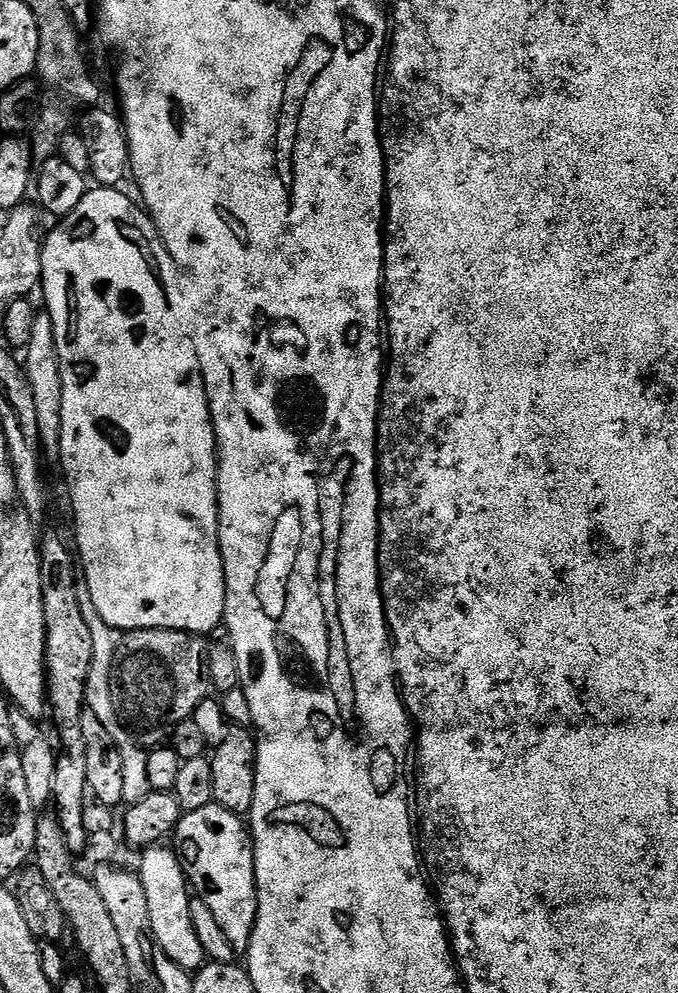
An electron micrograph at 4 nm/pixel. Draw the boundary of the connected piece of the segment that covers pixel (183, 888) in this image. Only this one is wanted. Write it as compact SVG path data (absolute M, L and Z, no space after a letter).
M153 846L141 855L144 857L140 860L138 875L142 886L145 887L146 906L150 906L150 926L154 930L154 938L158 938L158 946L162 946L168 959L183 968L185 972L192 974L203 968L206 963L204 947L198 940L198 934L192 921L193 897L190 895L190 885L187 876L184 875L184 866L180 862L179 855L171 847L168 847L169 849L164 847Z

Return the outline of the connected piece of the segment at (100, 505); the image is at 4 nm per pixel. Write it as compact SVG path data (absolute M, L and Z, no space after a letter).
M96 186L96 187L93 187L93 188L92 188L92 189L91 189L91 190L89 190L89 191L88 191L88 193L86 193L86 195L84 195L84 197L83 197L83 198L82 198L82 202L78 202L78 206L77 206L77 207L76 207L76 208L75 208L75 210L73 210L73 211L72 211L72 213L71 213L71 214L69 214L69 215L68 215L68 216L65 216L65 217L63 217L63 219L61 219L61 220L60 220L60 221L59 221L59 223L57 223L57 224L60 224L60 225L58 225L58 226L57 226L57 228L56 228L56 229L54 229L54 230L53 230L53 232L52 232L52 233L50 233L50 234L49 234L49 236L48 236L48 233L47 233L47 236L46 236L46 239L45 239L45 240L44 240L44 241L43 241L43 245L44 245L44 249L43 249L43 250L42 250L42 274L41 274L41 275L40 275L40 279L41 279L41 281L42 281L42 293L43 293L43 292L44 292L44 300L45 300L45 302L46 302L46 303L48 303L48 305L46 305L46 311L47 311L47 314L48 314L48 316L49 316L49 318L50 318L50 319L51 319L51 320L52 320L52 325L53 325L53 326L54 326L54 332L55 332L55 338L56 338L56 345L57 345L57 346L58 346L58 352L59 352L59 358L60 358L60 365L61 365L61 366L62 366L62 438L61 438L61 439L60 439L60 459L59 459L59 463L60 463L60 464L61 464L61 465L63 465L63 464L64 464L64 476L65 476L65 478L66 478L66 479L68 479L68 492L69 492L69 494L70 494L70 495L72 495L72 516L73 516L73 518L74 518L74 519L76 519L76 540L75 540L75 539L74 539L74 544L75 544L75 547L76 547L76 548L77 548L77 549L78 549L78 560L79 560L79 563L80 563L80 564L81 564L81 565L82 565L82 580L83 580L83 583L84 583L84 584L85 584L85 585L86 585L86 586L87 586L87 588L88 588L88 589L89 589L89 590L90 590L90 598L94 598L94 606L95 606L95 607L96 607L96 609L97 609L97 610L98 610L98 614L99 614L99 615L100 615L100 616L101 616L101 618L102 618L102 619L103 619L103 620L105 620L105 622L106 622L106 623L107 623L107 624L108 624L108 625L109 625L109 626L110 626L110 627L112 627L112 628L114 628L114 629L117 629L117 630L123 630L123 631L124 631L124 632L125 632L125 633L130 633L130 632L135 632L135 631L136 631L136 629L137 629L137 628L169 628L169 629L170 629L170 630L174 630L174 631L175 631L175 632L191 632L191 633L193 633L193 634L201 634L201 633L200 633L200 632L204 632L204 633L203 633L203 634L210 634L210 633L212 633L212 631L213 631L213 630L214 630L214 629L216 629L216 628L218 628L218 627L221 627L221 624L222 624L222 621L223 621L223 619L224 619L224 563L223 563L223 562L222 562L222 554L221 554L221 553L220 553L220 502L219 502L219 499L218 499L218 497L217 497L217 494L216 494L216 474L217 474L217 471L218 471L218 453L217 453L217 450L216 450L216 431L215 431L215 430L214 430L214 426L213 426L213 425L212 425L212 411L211 411L211 410L210 410L210 406L209 406L209 405L208 405L208 391L207 391L207 390L206 390L206 386L205 386L205 385L204 385L204 375L203 375L203 374L202 374L202 366L201 366L201 365L200 365L200 363L199 363L199 362L198 362L198 350L197 350L197 349L196 349L196 347L195 347L195 346L194 346L194 338L193 338L193 337L192 337L192 322L191 322L191 319L190 319L190 313L189 313L189 310L188 310L188 301L187 301L187 300L185 300L185 298L184 298L184 289L183 289L183 287L182 287L182 272L181 272L181 269L179 269L179 268L177 268L177 266L176 266L176 263L174 263L174 262L173 262L173 260L172 260L172 256L171 256L171 255L170 255L170 253L168 253L168 248L167 248L167 247L166 247L166 245L165 245L165 244L164 244L164 243L163 243L163 242L162 242L162 238L161 238L161 237L160 237L160 231L158 231L158 229L157 229L157 228L156 228L156 223L155 223L155 222L154 222L154 221L152 221L152 218L151 218L151 216L149 216L149 215L148 215L148 213L147 213L147 211L145 211L145 209L144 209L144 208L143 208L143 207L141 207L141 205L140 205L140 204L139 204L139 203L137 203L137 201L136 201L136 200L135 200L135 199L133 199L133 200L134 200L134 201L132 201L132 200L131 200L131 198L130 198L130 197L128 197L128 196L127 196L127 194L126 194L126 193L124 193L124 192L120 192L120 191L124 191L124 190L121 190L121 189L120 189L120 188L119 188L119 187L114 187L114 188L105 188L105 187L103 187L103 186Z

